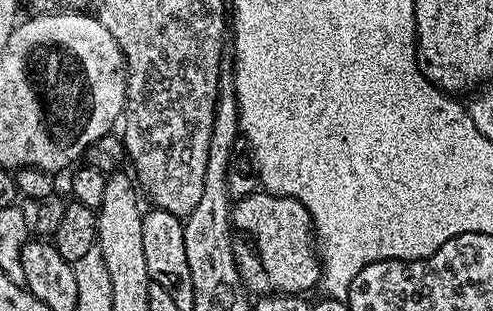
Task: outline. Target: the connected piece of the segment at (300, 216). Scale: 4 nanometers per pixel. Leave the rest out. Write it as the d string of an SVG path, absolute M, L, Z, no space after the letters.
M256 192L247 194L231 209L236 241L233 254L237 256L241 284L253 295L305 295L308 289L316 290L321 279L321 258L313 220L307 207L303 207L299 199Z

